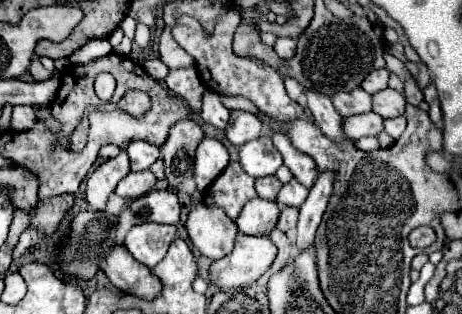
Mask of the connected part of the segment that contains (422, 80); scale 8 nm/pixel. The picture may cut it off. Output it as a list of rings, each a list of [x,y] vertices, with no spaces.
[[[406,63],[406,69],[416,77],[414,81],[416,81],[416,85],[418,85],[418,89],[424,89],[428,83],[430,83],[430,73],[428,73],[428,69],[424,67],[424,65],[416,65],[416,63]]]

